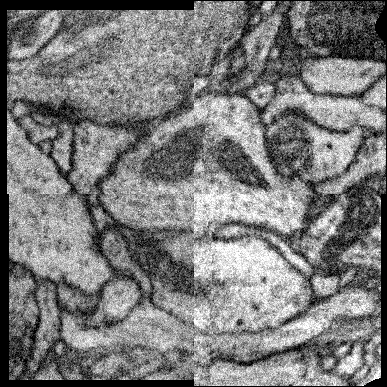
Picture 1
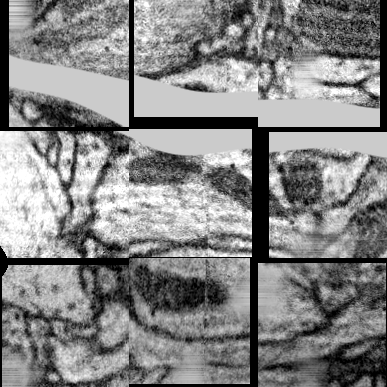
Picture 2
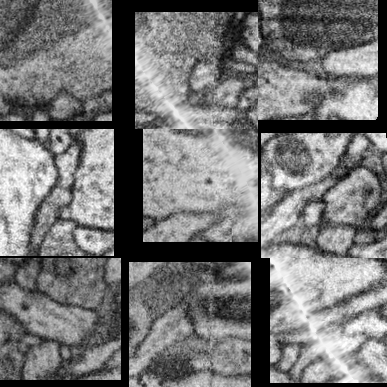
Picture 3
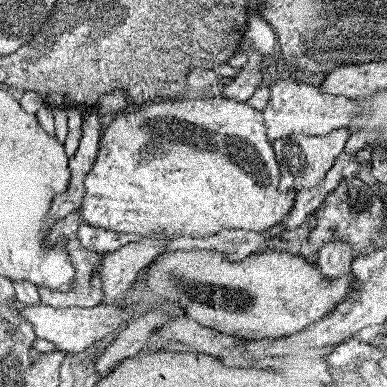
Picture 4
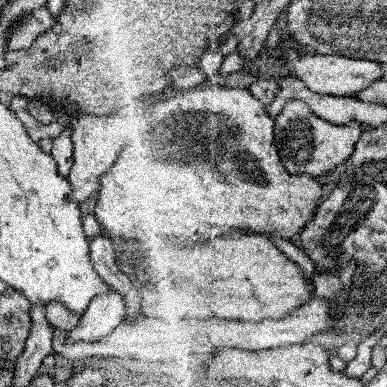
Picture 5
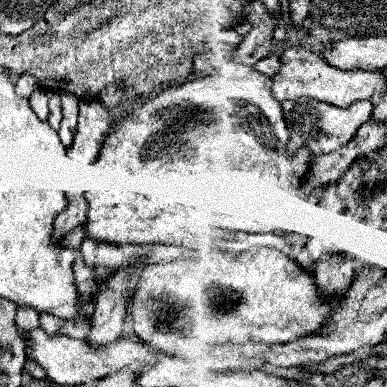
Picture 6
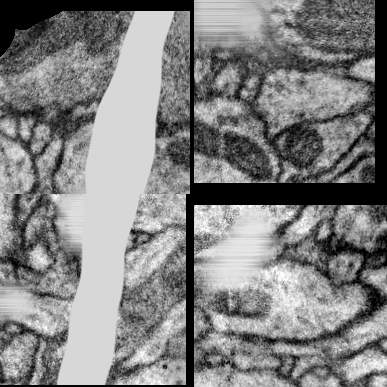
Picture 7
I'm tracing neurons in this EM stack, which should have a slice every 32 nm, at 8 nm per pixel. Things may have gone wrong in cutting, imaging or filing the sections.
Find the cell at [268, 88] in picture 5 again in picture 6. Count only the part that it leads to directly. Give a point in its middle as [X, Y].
[268, 66]

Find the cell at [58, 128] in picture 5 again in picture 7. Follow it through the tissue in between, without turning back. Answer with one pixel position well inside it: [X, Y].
[7, 123]

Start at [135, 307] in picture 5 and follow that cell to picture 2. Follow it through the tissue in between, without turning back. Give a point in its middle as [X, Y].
[107, 280]

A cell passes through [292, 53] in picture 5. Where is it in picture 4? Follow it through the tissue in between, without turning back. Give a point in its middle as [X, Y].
[366, 81]

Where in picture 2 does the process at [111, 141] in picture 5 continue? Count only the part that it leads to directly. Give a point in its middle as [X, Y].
[92, 155]

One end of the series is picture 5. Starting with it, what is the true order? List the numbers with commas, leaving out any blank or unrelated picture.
5, 1, 2, 6, 4, 7, 3

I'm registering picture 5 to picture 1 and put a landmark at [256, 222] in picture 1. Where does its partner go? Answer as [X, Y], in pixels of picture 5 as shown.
[260, 223]

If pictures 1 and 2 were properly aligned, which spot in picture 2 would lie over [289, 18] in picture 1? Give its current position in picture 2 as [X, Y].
[283, 1]

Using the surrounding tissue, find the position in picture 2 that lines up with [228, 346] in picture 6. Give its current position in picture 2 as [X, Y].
[224, 341]

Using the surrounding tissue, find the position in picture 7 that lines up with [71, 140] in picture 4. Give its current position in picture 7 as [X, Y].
[35, 143]

